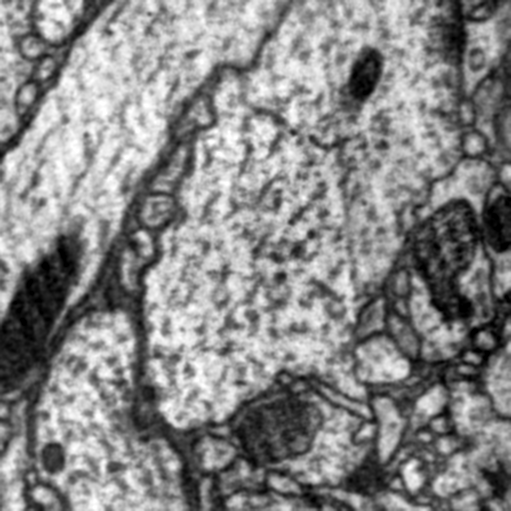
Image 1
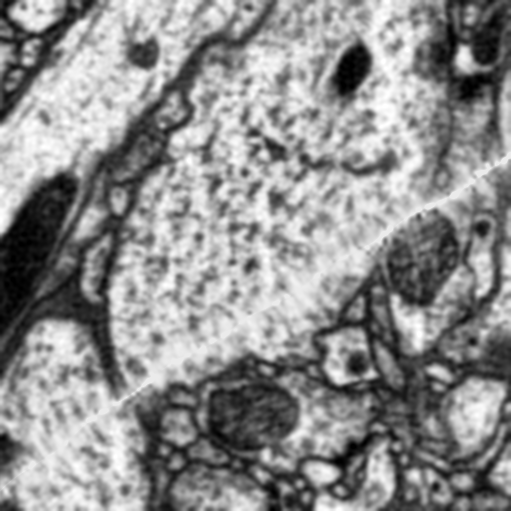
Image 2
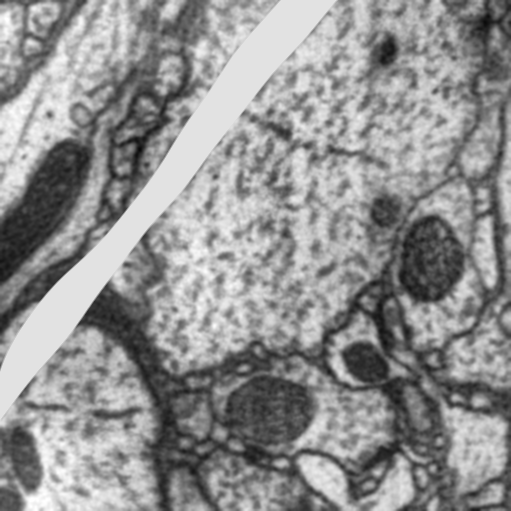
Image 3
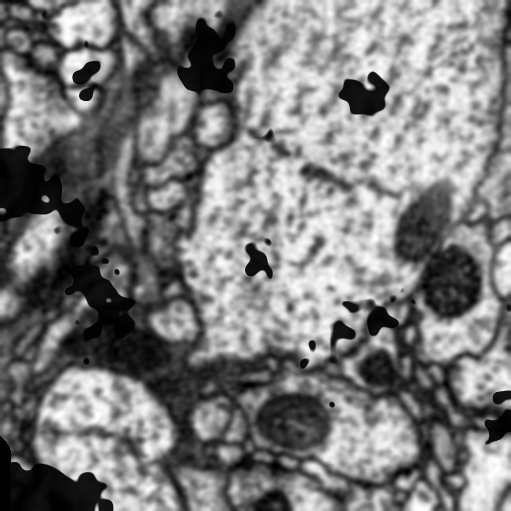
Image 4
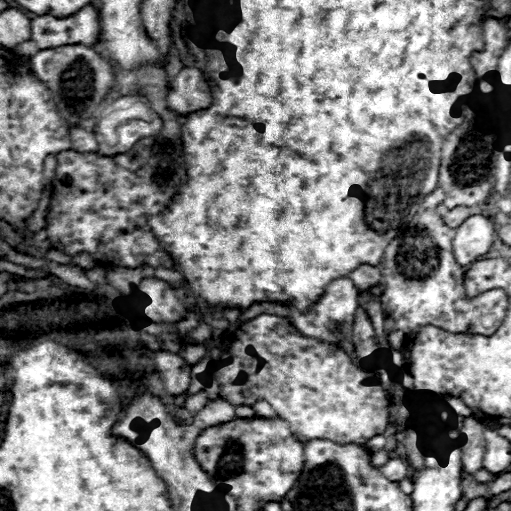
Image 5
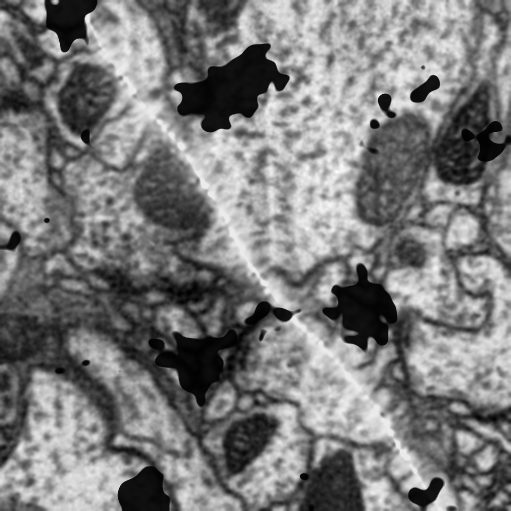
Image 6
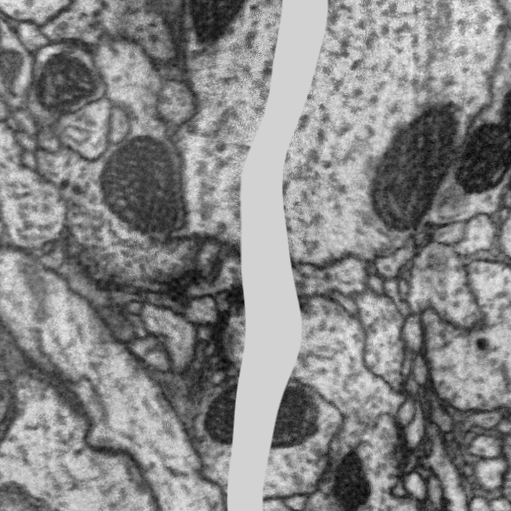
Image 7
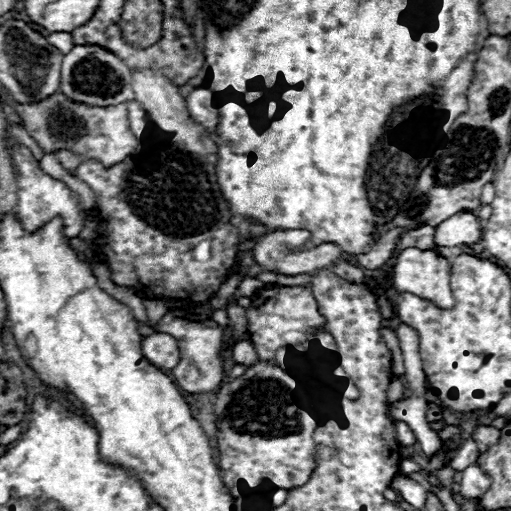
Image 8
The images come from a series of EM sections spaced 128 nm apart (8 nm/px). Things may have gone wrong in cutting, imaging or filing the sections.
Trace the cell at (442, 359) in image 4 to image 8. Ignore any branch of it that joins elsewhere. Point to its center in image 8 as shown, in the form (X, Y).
(424, 273)

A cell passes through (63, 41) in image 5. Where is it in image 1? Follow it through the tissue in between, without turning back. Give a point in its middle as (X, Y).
(46, 68)

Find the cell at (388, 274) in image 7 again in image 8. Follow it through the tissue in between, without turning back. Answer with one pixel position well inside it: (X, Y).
(478, 145)

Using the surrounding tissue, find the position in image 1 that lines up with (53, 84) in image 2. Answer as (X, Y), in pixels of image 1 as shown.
(75, 95)

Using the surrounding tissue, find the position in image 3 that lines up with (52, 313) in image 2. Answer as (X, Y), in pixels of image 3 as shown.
(51, 276)

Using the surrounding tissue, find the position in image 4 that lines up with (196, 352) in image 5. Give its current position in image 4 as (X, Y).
(232, 386)

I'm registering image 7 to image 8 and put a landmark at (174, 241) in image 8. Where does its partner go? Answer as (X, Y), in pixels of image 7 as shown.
(147, 238)

